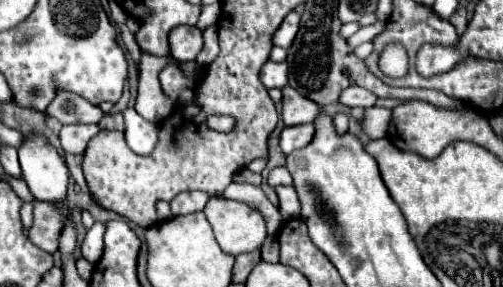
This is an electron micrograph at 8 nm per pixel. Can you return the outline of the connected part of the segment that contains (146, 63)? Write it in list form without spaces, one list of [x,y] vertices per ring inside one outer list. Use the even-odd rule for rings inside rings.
[[[143,53],[141,55],[141,71],[139,71],[139,95],[137,95],[137,113],[147,119],[147,121],[155,121],[161,123],[163,119],[167,119],[175,105],[169,103],[169,97],[163,95],[161,83],[159,83],[159,71],[169,65],[175,63],[179,66],[179,62],[171,56],[153,57]]]

